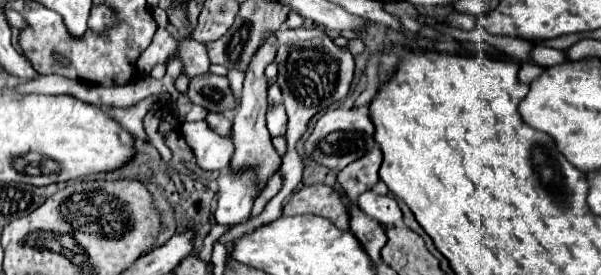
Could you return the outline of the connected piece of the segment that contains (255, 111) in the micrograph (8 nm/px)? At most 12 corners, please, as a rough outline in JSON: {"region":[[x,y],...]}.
{"region":[[271,35],[245,75],[233,119],[231,167],[255,167],[261,187],[281,159],[265,127]]}

